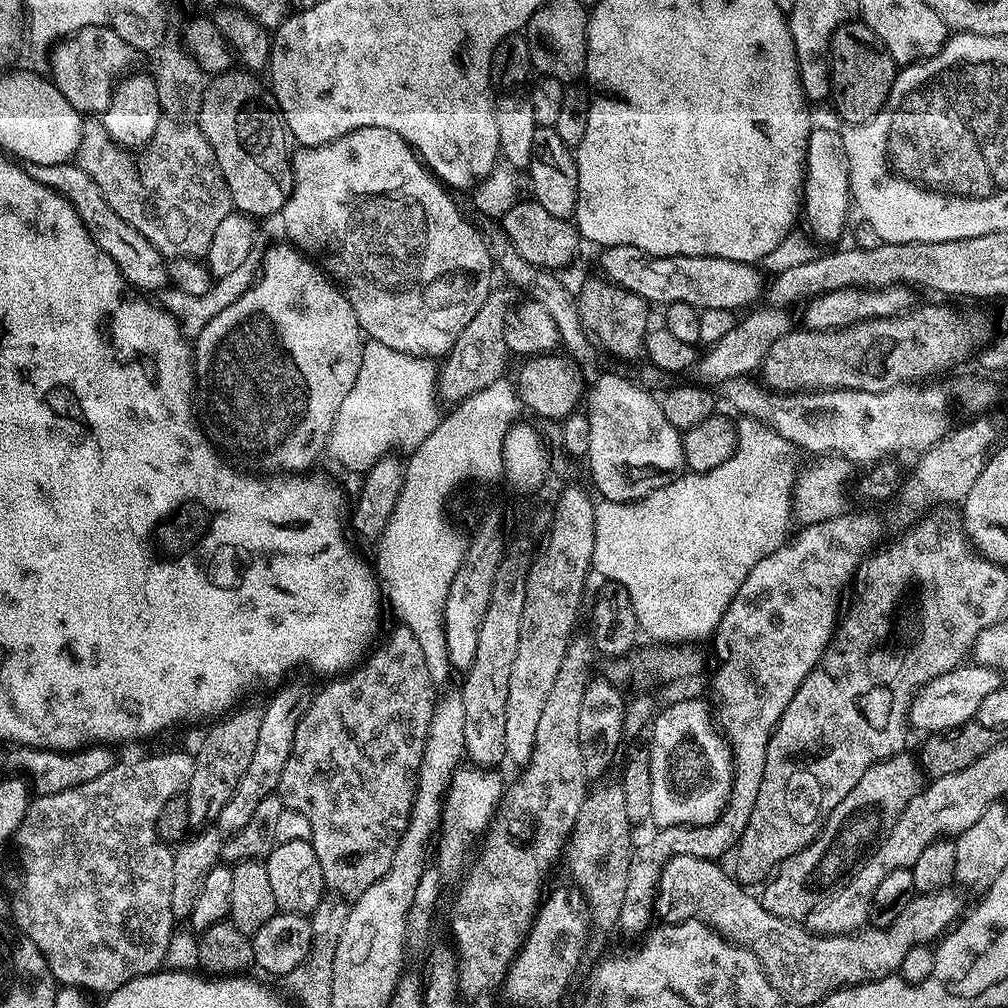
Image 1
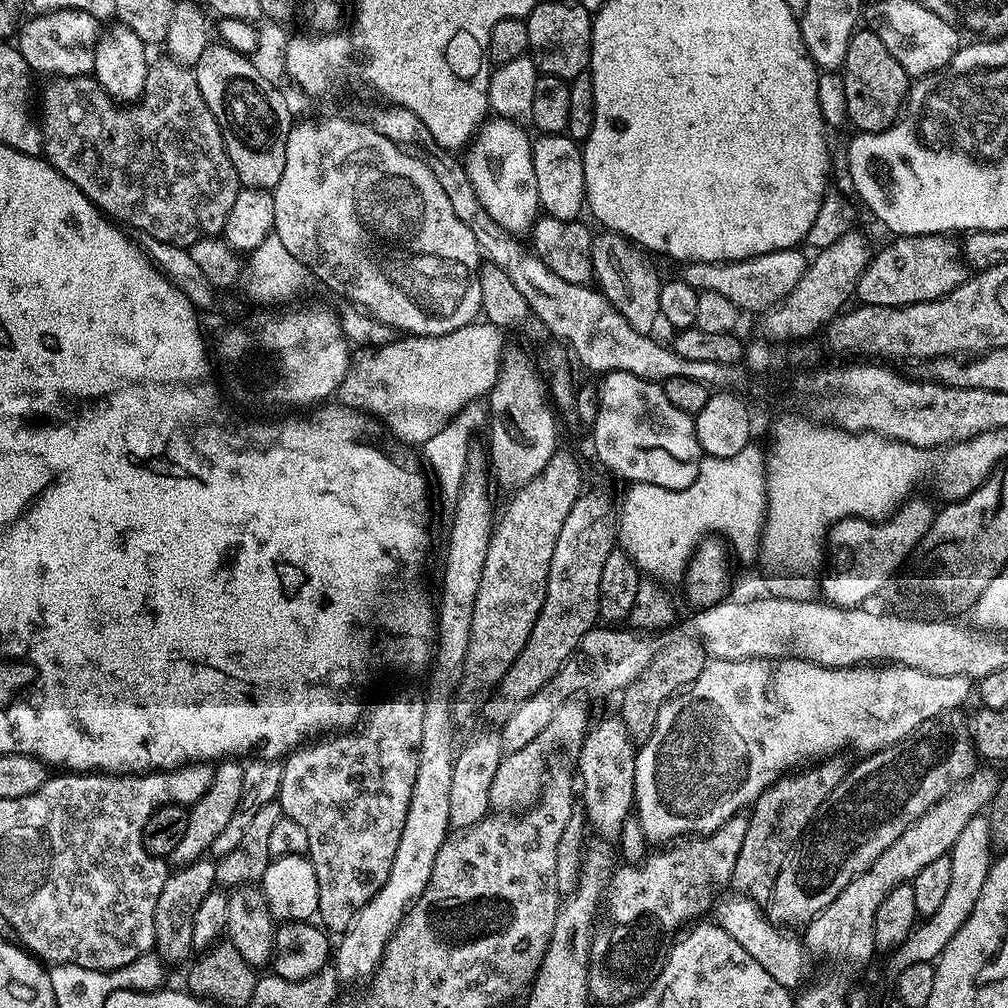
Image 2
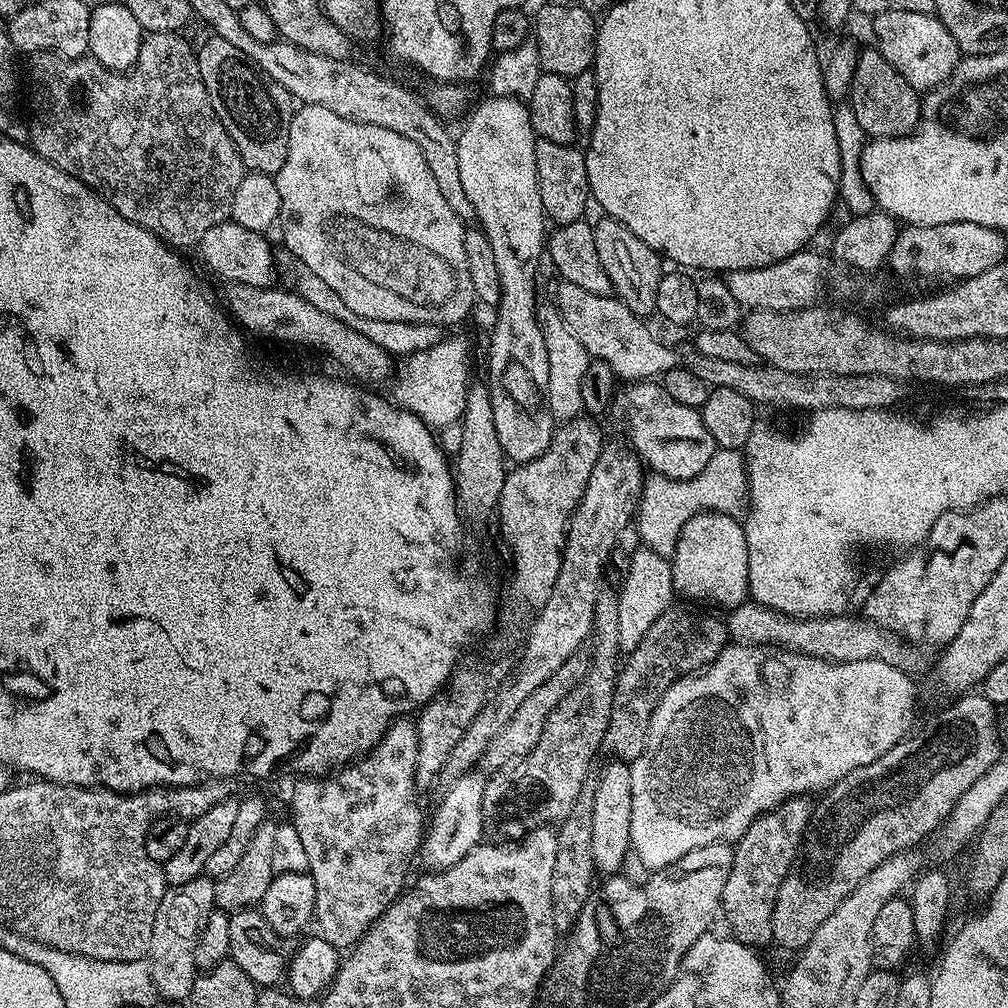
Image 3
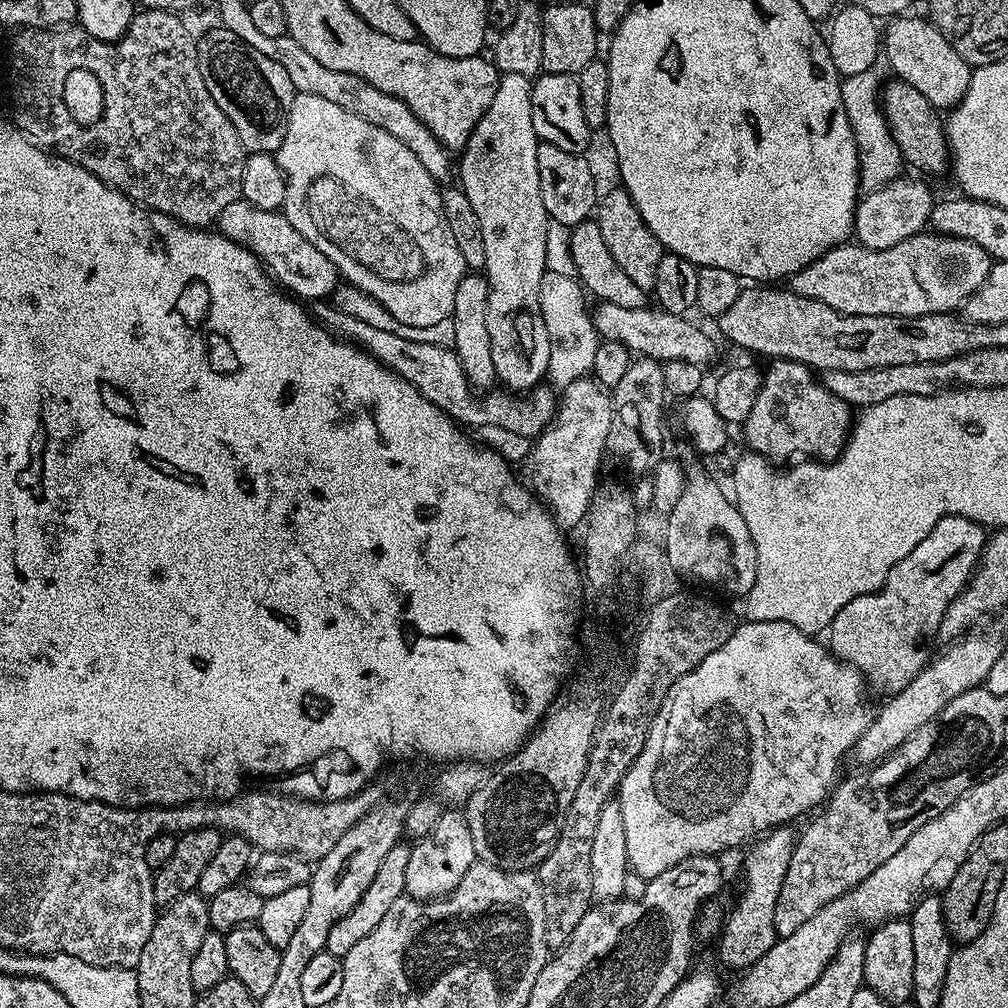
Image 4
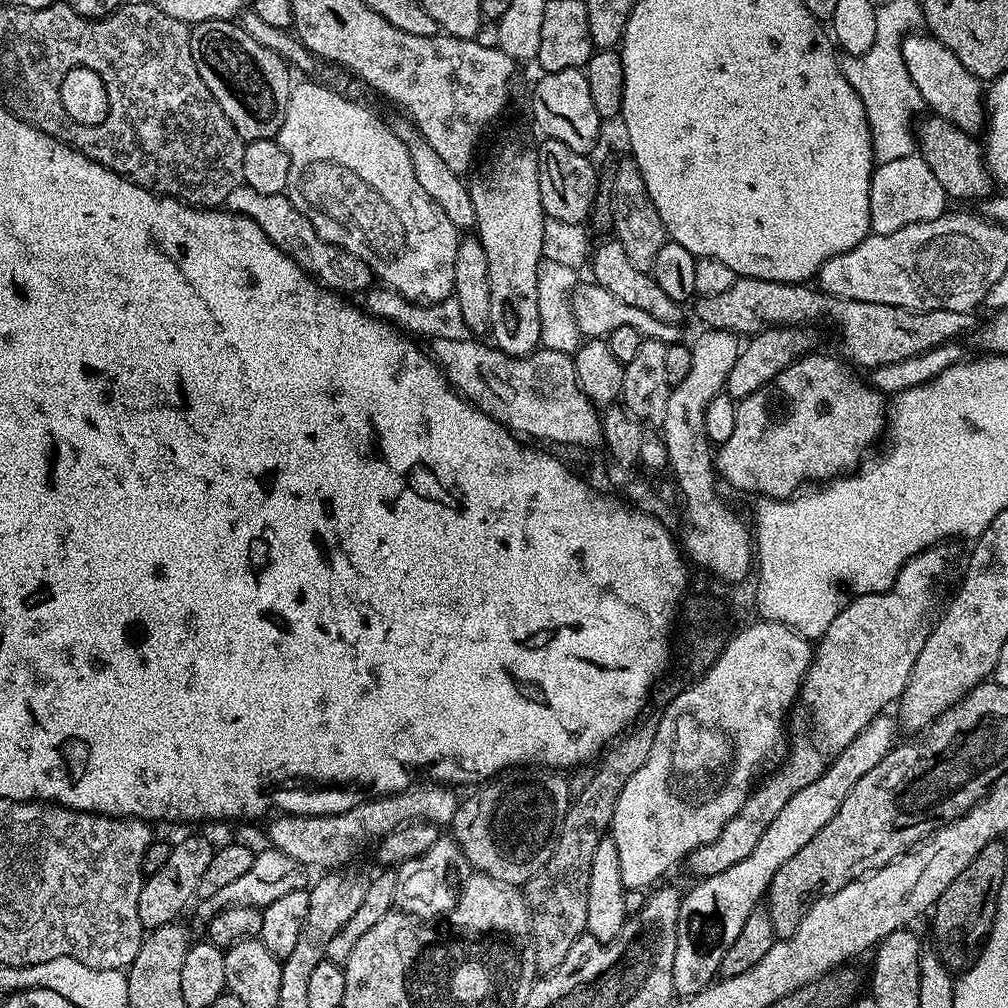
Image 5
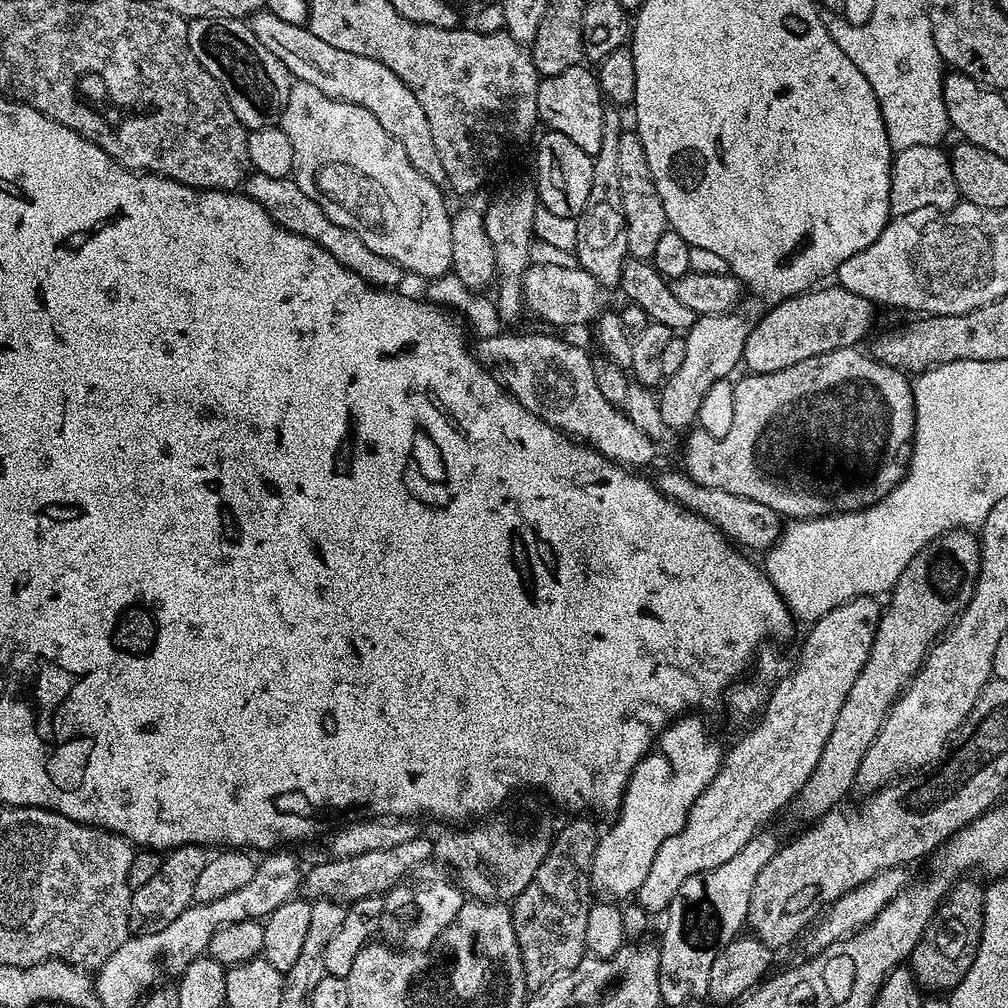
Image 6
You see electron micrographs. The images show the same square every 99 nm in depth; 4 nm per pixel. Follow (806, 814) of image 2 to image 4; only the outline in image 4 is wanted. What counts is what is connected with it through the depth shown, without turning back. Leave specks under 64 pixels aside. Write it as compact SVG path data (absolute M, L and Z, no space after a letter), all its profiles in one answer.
M777 826L761 835L757 839L760 841L749 850L748 857L744 860L744 889L741 890L732 913L723 921L718 937L720 958L730 968L748 969L777 942L774 906L782 888L782 878L786 878L786 870L790 866L797 838L797 833L790 829L788 826Z

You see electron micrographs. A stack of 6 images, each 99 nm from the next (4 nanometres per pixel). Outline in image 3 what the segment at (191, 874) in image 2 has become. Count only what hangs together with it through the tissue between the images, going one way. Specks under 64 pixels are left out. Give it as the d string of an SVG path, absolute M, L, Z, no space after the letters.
M202 875L190 882L165 887L162 902L158 902L158 914L154 914L154 930L150 934L146 956L150 961L148 969L154 978L157 997L161 1001L187 1001L191 997L198 975L194 966L194 946L198 946L198 938L206 926L206 918L210 918L216 908L215 885L216 880L213 877Z

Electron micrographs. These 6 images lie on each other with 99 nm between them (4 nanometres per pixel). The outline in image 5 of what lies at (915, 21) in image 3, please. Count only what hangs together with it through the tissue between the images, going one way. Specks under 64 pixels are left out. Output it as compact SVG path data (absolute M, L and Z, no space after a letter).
M931 34L916 35L905 35L900 49L906 62L906 70L910 70L910 78L918 86L921 101L927 107L929 104L935 115L950 121L964 132L979 133L979 128L981 131L986 124L986 100L982 95L981 81L969 74L966 66L958 62L956 55L941 40Z

